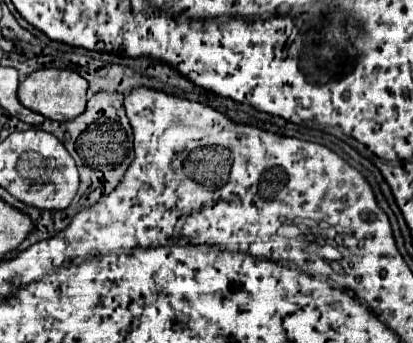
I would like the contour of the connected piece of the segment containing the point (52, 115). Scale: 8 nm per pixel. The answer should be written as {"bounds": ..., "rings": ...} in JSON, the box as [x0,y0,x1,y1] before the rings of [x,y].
{"bounds":[19,69,87,121],"rings":[[[39,69],[27,75],[19,85],[19,101],[47,119],[55,121],[69,121],[83,113],[87,105],[87,81],[75,71],[61,71],[61,69]]]}

